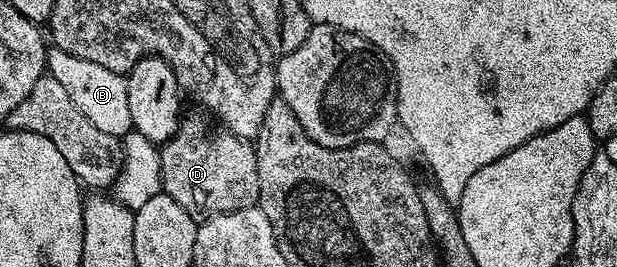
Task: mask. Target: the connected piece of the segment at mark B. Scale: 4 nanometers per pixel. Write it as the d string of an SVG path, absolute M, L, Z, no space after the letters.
M54 45L46 50L46 70L63 86L77 109L103 133L122 139L133 129L130 107L127 104L127 79L124 74L110 71L87 59L79 59Z

